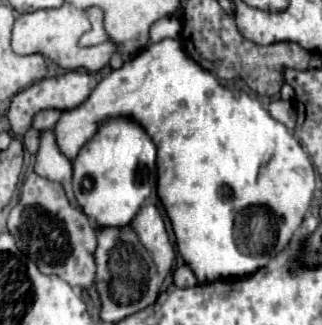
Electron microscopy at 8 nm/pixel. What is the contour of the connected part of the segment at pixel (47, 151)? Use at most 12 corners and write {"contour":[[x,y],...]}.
{"contour":[[42,131],[34,171],[56,179],[66,189],[70,203],[72,163],[56,145],[54,131]]}

